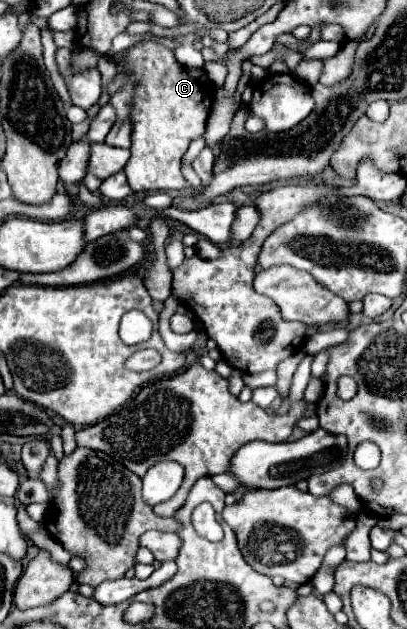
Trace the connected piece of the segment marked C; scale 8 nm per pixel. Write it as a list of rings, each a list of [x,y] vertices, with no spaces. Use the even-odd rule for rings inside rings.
[[[143,42],[129,48],[121,64],[133,72],[123,80],[109,86],[109,92],[117,92],[123,84],[135,84],[133,104],[133,144],[131,158],[125,166],[125,176],[133,192],[181,192],[189,190],[189,182],[181,176],[181,156],[193,138],[205,132],[205,122],[213,102],[213,84],[207,74],[197,68],[181,66],[173,50],[155,42]]]

